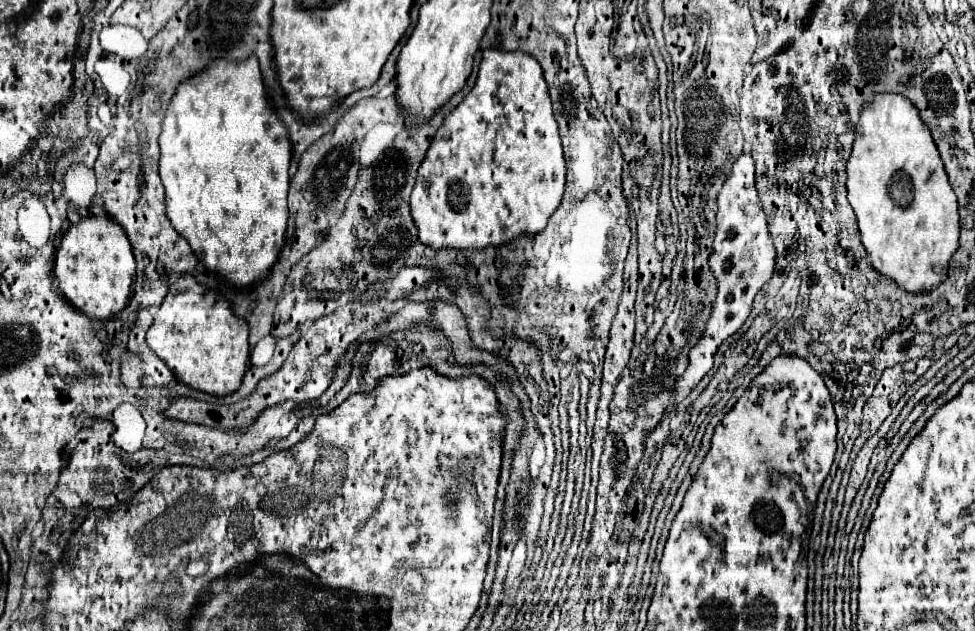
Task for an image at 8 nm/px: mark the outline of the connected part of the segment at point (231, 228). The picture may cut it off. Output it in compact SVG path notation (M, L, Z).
M255 55L243 61L213 59L201 73L181 81L169 101L159 145L167 217L179 235L189 241L193 253L209 271L243 287L263 281L285 243L289 221L289 163L293 157L293 145L285 123L269 105L259 59Z

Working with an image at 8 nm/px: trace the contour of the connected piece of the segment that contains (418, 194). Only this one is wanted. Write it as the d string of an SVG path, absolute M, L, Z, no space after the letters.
M485 49L483 51L483 61L479 67L477 81L473 89L465 95L465 99L445 117L443 125L431 139L429 151L419 167L419 177L415 183L415 189L411 193L411 215L419 231L421 243L429 245L431 249L441 249L441 247L455 247L455 249L483 249L487 245L501 245L505 241L511 241L513 237L521 237L525 233L535 235L545 229L551 213L557 209L561 195L563 195L563 185L565 185L565 159L561 151L561 141L559 141L559 125L553 117L553 107L549 99L549 87L543 77L541 65L537 63L535 57L521 53L521 51L499 51L499 49Z

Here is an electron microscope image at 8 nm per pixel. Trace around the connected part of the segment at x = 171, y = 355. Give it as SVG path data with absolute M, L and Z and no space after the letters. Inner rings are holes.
M187 273L169 287L147 331L147 345L165 361L179 381L211 395L237 391L249 369L249 323L233 313L223 293L197 283L195 277Z

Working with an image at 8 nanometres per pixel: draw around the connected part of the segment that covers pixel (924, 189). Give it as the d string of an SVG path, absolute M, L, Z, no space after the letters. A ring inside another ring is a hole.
M881 93L861 107L851 155L847 159L847 193L849 205L859 221L863 247L875 271L893 279L909 293L929 291L945 279L947 263L959 241L957 197L949 185L931 131L909 99L895 93Z

